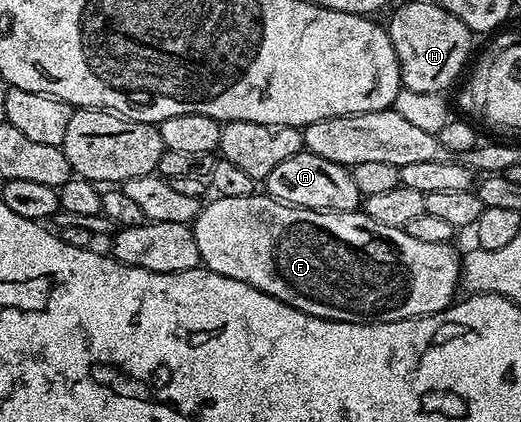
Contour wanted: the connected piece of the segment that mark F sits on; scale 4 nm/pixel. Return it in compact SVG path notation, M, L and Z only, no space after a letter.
M266 195L242 197L241 199L225 199L215 197L211 202L204 204L196 215L193 228L197 239L197 251L201 251L201 262L206 268L213 270L217 275L225 275L229 279L237 279L241 283L249 283L257 287L265 295L273 295L278 301L285 302L289 307L305 311L314 317L326 321L344 321L345 323L361 323L370 325L372 321L400 321L410 317L424 317L430 313L440 313L456 300L455 288L461 285L461 257L455 254L454 244L425 243L421 239L413 239L406 229L385 227L385 223L377 223L365 211L349 213L322 213L312 209L298 209L292 205L284 205L281 201L274 201Z

